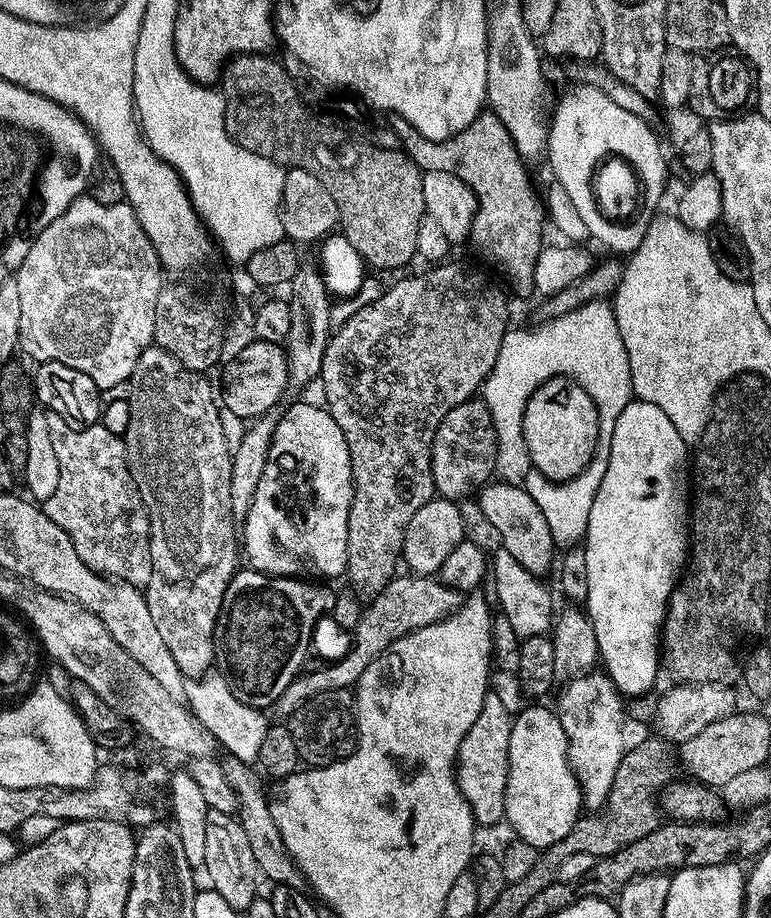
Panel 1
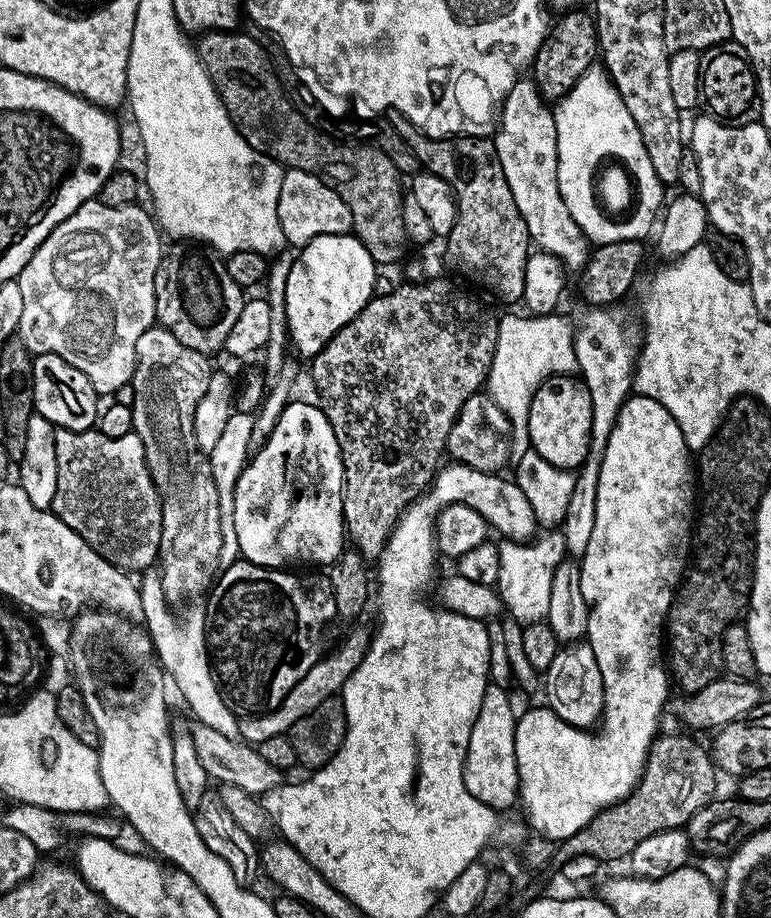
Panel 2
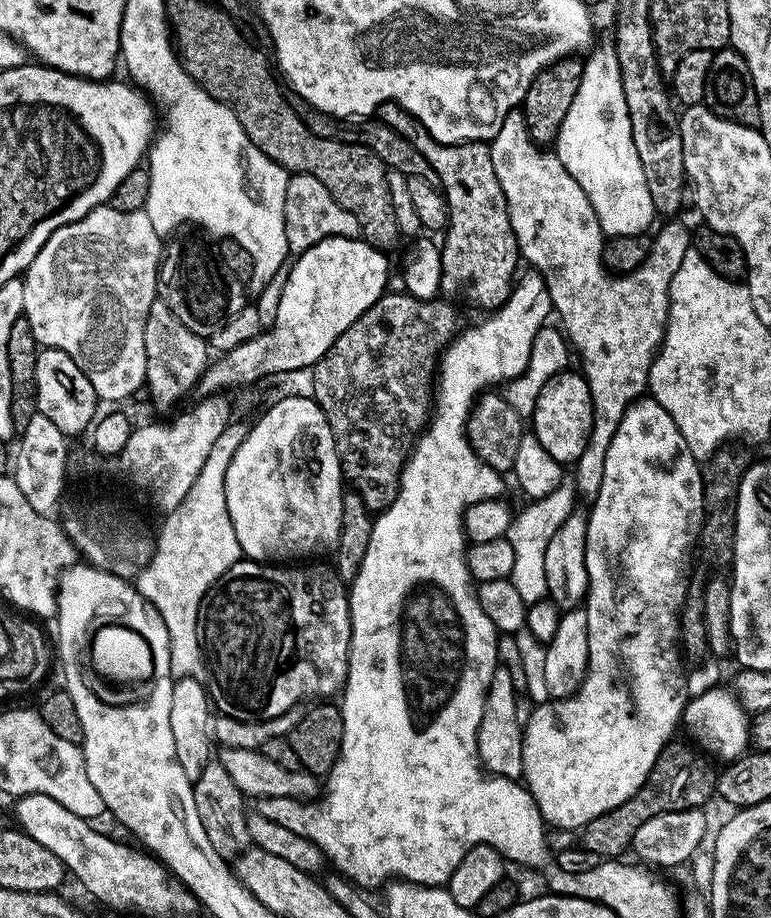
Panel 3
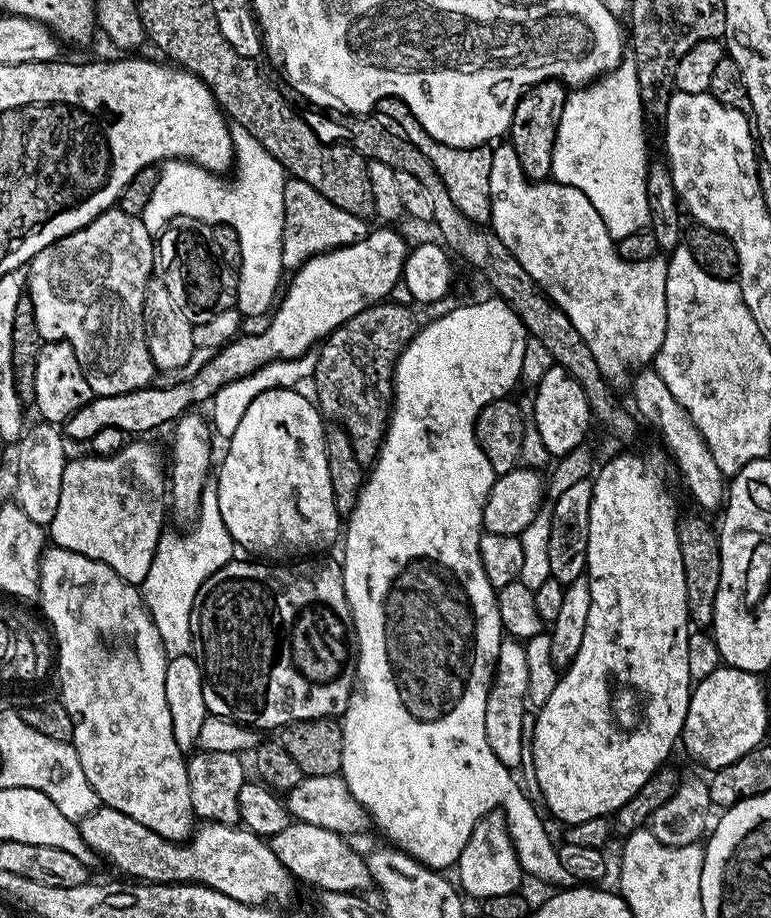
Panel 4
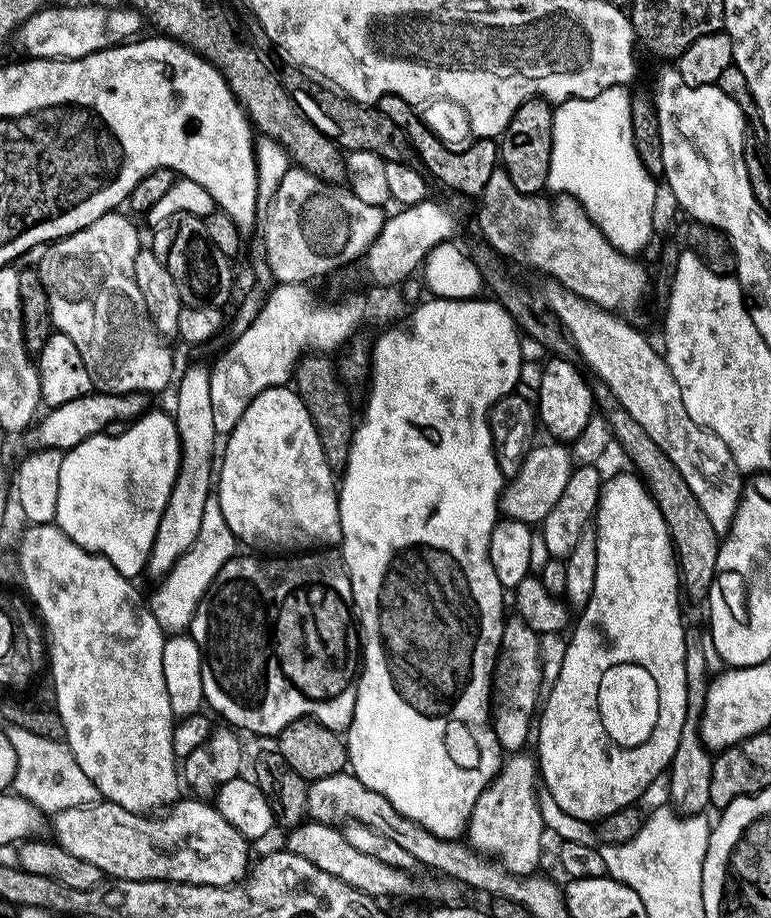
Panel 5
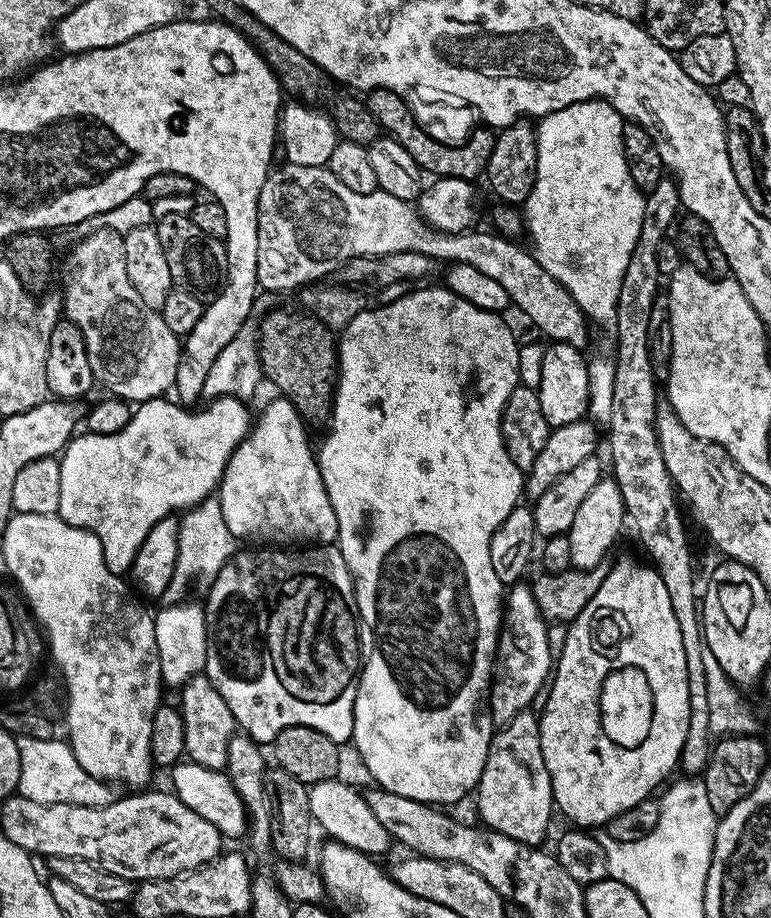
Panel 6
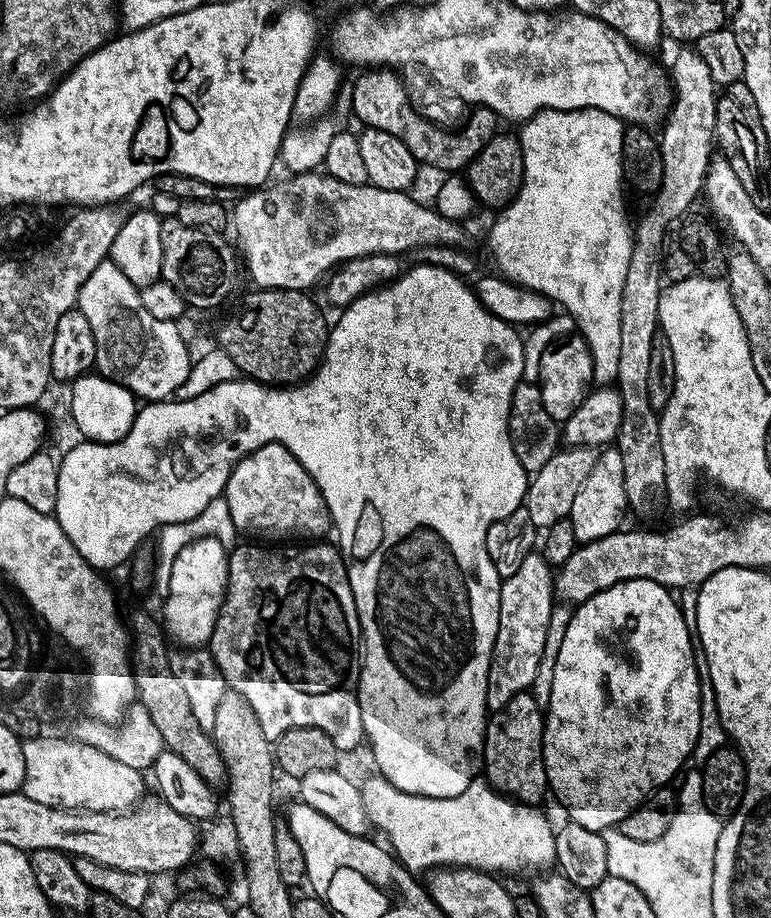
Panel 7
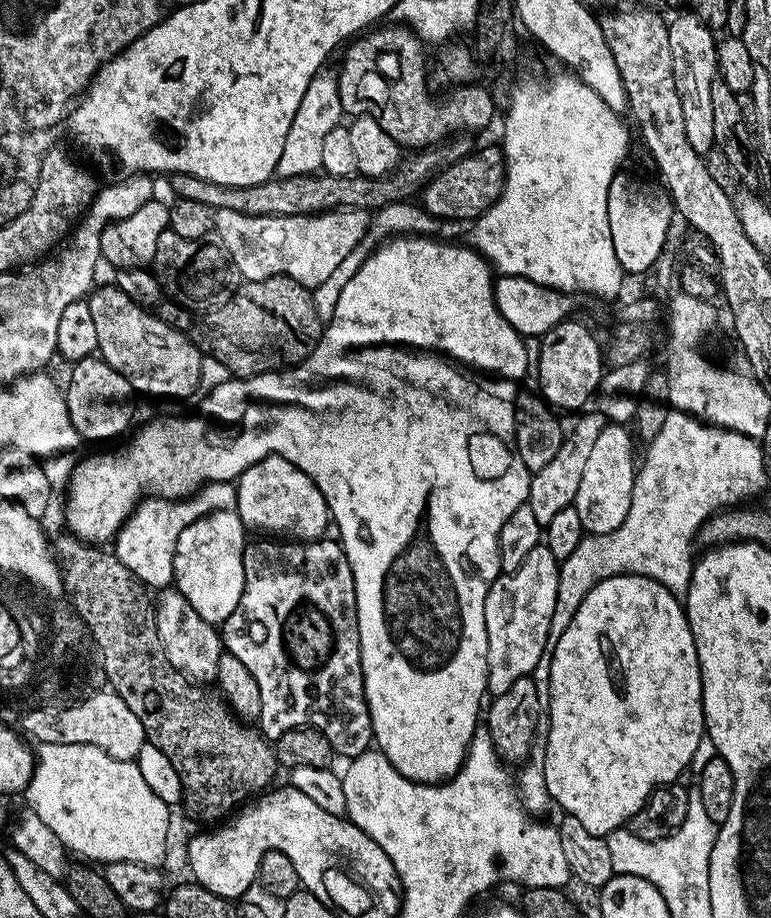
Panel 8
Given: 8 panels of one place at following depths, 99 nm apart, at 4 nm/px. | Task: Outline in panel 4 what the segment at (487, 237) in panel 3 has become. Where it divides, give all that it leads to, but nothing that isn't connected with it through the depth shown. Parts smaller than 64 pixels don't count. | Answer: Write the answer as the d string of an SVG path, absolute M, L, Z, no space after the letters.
M387 96L379 100L374 109L374 114L378 118L387 120L388 123L396 124L397 128L401 128L402 134L406 134L406 138L410 138L410 142L414 142L414 146L418 146L418 150L422 150L422 154L426 154L426 158L430 158L434 170L438 170L438 178L442 178L442 182L446 182L446 191L450 193L454 206L458 206L458 210L462 210L462 214L466 214L466 218L470 218L479 226L487 225L491 221L491 147L451 148L442 142L438 142L433 136L426 134L426 130L418 122L416 115L410 110L410 106L406 106L406 102L402 102L393 96Z

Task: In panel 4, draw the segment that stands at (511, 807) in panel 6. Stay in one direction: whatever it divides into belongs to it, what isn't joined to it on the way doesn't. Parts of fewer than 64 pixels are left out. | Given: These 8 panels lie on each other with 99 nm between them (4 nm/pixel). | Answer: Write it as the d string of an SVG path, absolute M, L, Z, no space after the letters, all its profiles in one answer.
M503 811L488 813L481 818L478 826L474 826L466 846L462 846L462 854L455 862L455 872L459 891L465 897L473 896L476 902L494 898L494 894L510 894L521 887L520 879L525 879L526 873L520 869Z

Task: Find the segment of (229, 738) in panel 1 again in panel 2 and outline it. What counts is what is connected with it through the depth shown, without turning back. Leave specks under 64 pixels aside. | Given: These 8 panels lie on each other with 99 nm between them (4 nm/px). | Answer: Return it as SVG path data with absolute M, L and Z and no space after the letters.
M145 571L142 579L138 587L144 611L143 623L146 625L148 636L152 639L152 646L156 650L156 659L160 661L161 669L166 673L167 679L171 683L172 680L176 683L181 698L188 703L189 710L196 715L195 719L199 723L218 730L218 734L226 734L233 738L239 737L240 720L232 705L224 701L224 696L220 692L220 686L212 670L205 625L203 623L183 624L168 609L169 597L162 590L159 575L155 571Z

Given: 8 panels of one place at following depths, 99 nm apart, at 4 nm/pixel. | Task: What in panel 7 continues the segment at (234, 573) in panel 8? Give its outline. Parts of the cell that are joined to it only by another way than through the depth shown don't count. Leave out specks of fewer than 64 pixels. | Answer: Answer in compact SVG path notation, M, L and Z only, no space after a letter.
M213 536L192 540L176 555L167 569L168 597L164 600L162 624L167 635L184 648L199 648L212 639L212 631L228 588L229 549Z

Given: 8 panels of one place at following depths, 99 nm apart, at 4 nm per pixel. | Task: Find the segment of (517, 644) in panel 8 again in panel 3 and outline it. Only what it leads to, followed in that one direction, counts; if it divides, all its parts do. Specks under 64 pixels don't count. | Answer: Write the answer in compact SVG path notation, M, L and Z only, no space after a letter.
M497 666L494 670L494 674L492 675L492 681L490 682L490 686L488 687L488 692L484 695L484 709L482 710L482 722L478 726L478 754L480 755L480 762L485 772L494 775L501 776L502 778L506 778L507 780L519 781L524 774L524 767L522 766L522 738L524 737L524 729L522 727L522 712L520 716L520 704L516 701L516 682L518 686L518 680L512 677L512 672L508 668L504 668L504 666Z

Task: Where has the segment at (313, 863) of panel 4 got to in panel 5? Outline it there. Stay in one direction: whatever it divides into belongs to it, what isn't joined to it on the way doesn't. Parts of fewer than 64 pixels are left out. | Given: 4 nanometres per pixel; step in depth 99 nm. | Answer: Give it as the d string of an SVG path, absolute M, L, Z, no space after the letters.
M305 822L296 825L287 833L287 836L287 851L314 862L318 870L326 870L326 874L354 886L354 890L364 892L367 896L373 898L416 896L420 892L420 884L415 880L412 872L403 872L394 866L386 866L386 862L378 862L378 858L370 854L362 854L362 850L357 850L354 846L350 846L350 842L346 842L344 833L339 827L331 824Z

